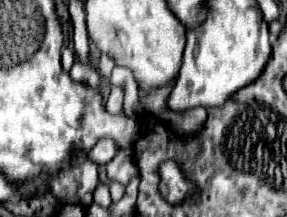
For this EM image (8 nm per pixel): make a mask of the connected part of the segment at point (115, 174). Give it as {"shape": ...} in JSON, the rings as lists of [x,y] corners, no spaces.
{"shape":[[[121,149],[115,155],[115,159],[107,163],[107,177],[109,177],[109,181],[117,181],[117,183],[125,185],[137,173],[139,173],[139,169],[135,165],[131,149]]]}

